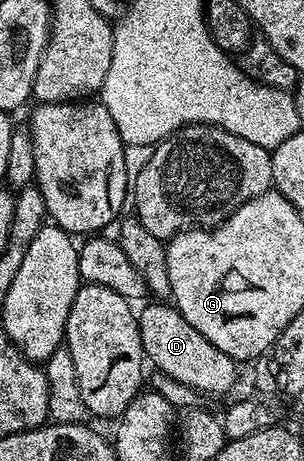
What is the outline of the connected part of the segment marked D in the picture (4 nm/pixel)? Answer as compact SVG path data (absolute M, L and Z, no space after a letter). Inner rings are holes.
M152 302L149 308L139 309L140 337L145 357L157 372L164 372L174 382L190 386L204 393L205 397L220 396L236 384L237 361L232 360L218 346L206 342L175 306L168 302ZM153 364L153 365L152 365Z

